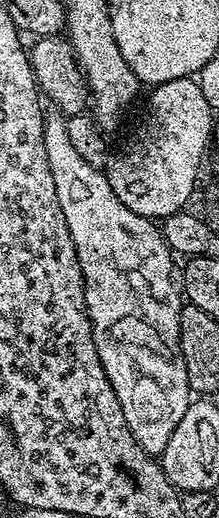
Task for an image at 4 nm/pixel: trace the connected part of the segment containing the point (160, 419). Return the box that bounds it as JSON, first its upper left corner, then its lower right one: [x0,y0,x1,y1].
[43,112,191,456]

